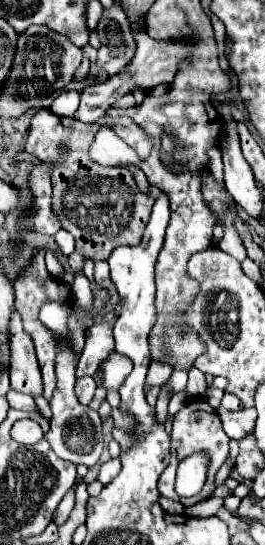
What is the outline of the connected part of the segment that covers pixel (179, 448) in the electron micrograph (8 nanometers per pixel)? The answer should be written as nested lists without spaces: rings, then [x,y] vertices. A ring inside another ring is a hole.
[[[192,397],[192,399],[188,401],[188,405],[186,405],[184,409],[180,409],[180,411],[174,415],[174,429],[172,429],[172,435],[170,435],[170,437],[172,437],[172,447],[170,447],[172,461],[170,461],[170,465],[164,469],[164,473],[160,475],[160,483],[158,483],[160,495],[162,495],[162,497],[168,497],[168,499],[174,499],[174,501],[180,501],[180,503],[184,503],[184,505],[196,505],[196,503],[200,503],[202,499],[208,499],[208,497],[214,493],[216,473],[218,473],[218,469],[222,467],[222,463],[226,461],[226,457],[228,457],[228,435],[226,435],[224,429],[222,429],[222,423],[220,423],[220,417],[218,417],[218,413],[216,413],[216,409],[212,409],[204,397]],[[198,449],[204,449],[204,451],[210,453],[210,471],[208,471],[208,479],[206,479],[206,485],[204,485],[204,493],[198,493],[198,495],[186,499],[186,497],[180,497],[180,495],[176,493],[176,489],[174,489],[176,467],[178,467],[178,463],[180,463],[186,455],[190,455],[190,453],[194,453],[194,451],[198,451]]]

